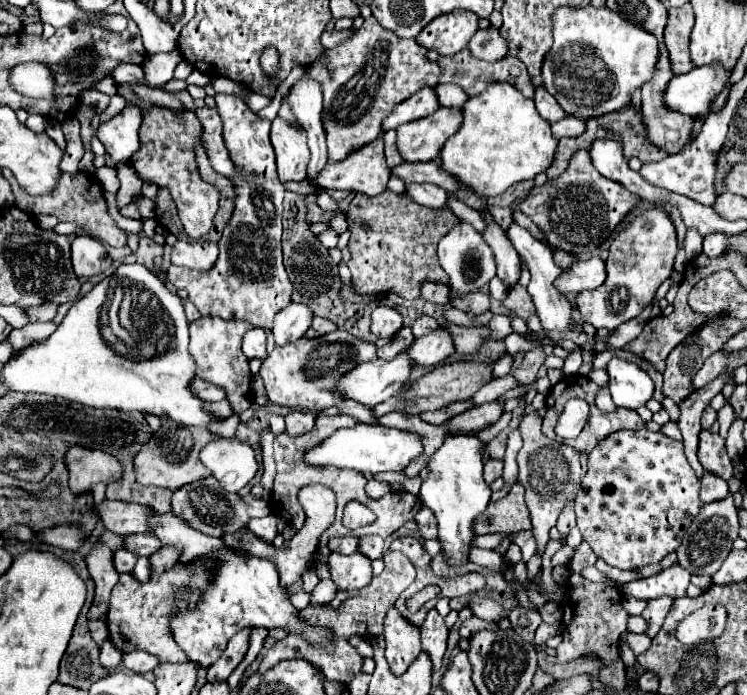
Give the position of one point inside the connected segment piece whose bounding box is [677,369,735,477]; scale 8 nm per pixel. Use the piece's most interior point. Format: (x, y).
(693, 406)

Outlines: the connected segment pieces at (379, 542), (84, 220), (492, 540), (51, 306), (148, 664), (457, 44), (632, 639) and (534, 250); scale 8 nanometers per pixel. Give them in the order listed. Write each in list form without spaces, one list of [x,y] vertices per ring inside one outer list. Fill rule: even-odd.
[[[367,535],[367,537],[361,537],[361,545],[359,545],[359,551],[363,555],[367,555],[369,559],[379,559],[383,557],[383,539],[381,537],[375,537],[375,535]]]
[[[3,169],[3,177],[11,183],[11,189],[15,193],[15,205],[19,209],[23,209],[25,213],[55,215],[59,221],[77,223],[87,235],[91,235],[93,239],[97,239],[101,243],[107,243],[111,247],[123,247],[127,243],[125,231],[121,231],[115,225],[115,221],[109,217],[109,213],[107,213],[107,203],[105,203],[105,197],[103,197],[103,187],[95,179],[95,175],[91,175],[91,173],[88,175],[83,171],[79,171],[77,175],[62,173],[61,179],[55,189],[51,193],[39,195],[39,197],[23,193],[23,189],[19,189],[19,185],[15,185],[15,177],[13,177],[13,173],[9,173],[9,169]]]
[[[500,533],[476,536],[473,540],[473,547],[492,550],[496,548],[504,538],[509,536],[508,534]]]
[[[47,301],[41,305],[25,309],[25,313],[27,313],[27,317],[29,317],[31,323],[37,323],[37,321],[51,321],[51,319],[55,317],[58,308],[58,304]]]
[[[135,651],[135,653],[127,653],[123,657],[123,665],[133,673],[147,673],[147,671],[153,671],[159,665],[159,659],[153,657],[151,653]]]
[[[451,11],[435,17],[423,33],[419,33],[419,45],[427,49],[437,49],[441,55],[453,55],[467,47],[471,37],[479,29],[479,17],[471,11]]]
[[[623,633],[623,635],[621,635],[621,641],[627,641],[627,643],[631,645],[633,653],[635,653],[635,655],[641,655],[641,653],[651,645],[652,639],[646,634],[629,633],[629,635],[627,635],[627,633]]]
[[[511,223],[507,227],[507,237],[511,239],[513,247],[517,249],[517,253],[521,255],[521,259],[525,261],[529,273],[531,273],[531,281],[529,281],[529,295],[533,297],[533,303],[537,307],[537,315],[541,319],[541,325],[545,331],[557,331],[557,333],[571,333],[575,329],[575,321],[573,321],[573,303],[565,297],[565,293],[559,293],[559,289],[555,287],[555,281],[559,279],[559,275],[563,273],[561,267],[555,265],[553,261],[553,253],[549,247],[545,247],[541,241],[537,241],[525,227],[519,227],[517,223]]]

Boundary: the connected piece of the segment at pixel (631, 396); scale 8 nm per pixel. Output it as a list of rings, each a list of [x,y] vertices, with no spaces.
[[[615,357],[607,365],[607,373],[609,373],[609,391],[617,407],[637,409],[647,405],[649,399],[653,399],[655,385],[651,377],[635,363]]]

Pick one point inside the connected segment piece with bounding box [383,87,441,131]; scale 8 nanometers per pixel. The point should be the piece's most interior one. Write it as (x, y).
(421, 104)

